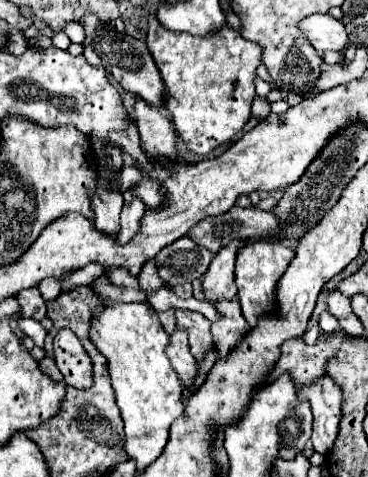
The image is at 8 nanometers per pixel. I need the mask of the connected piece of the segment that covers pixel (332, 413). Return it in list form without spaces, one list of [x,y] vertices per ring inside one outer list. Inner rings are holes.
[[[326,375],[312,385],[298,387],[298,395],[304,397],[312,405],[314,413],[314,431],[312,445],[320,455],[328,455],[332,443],[336,443],[336,433],[340,429],[342,415],[342,391],[340,387]]]

